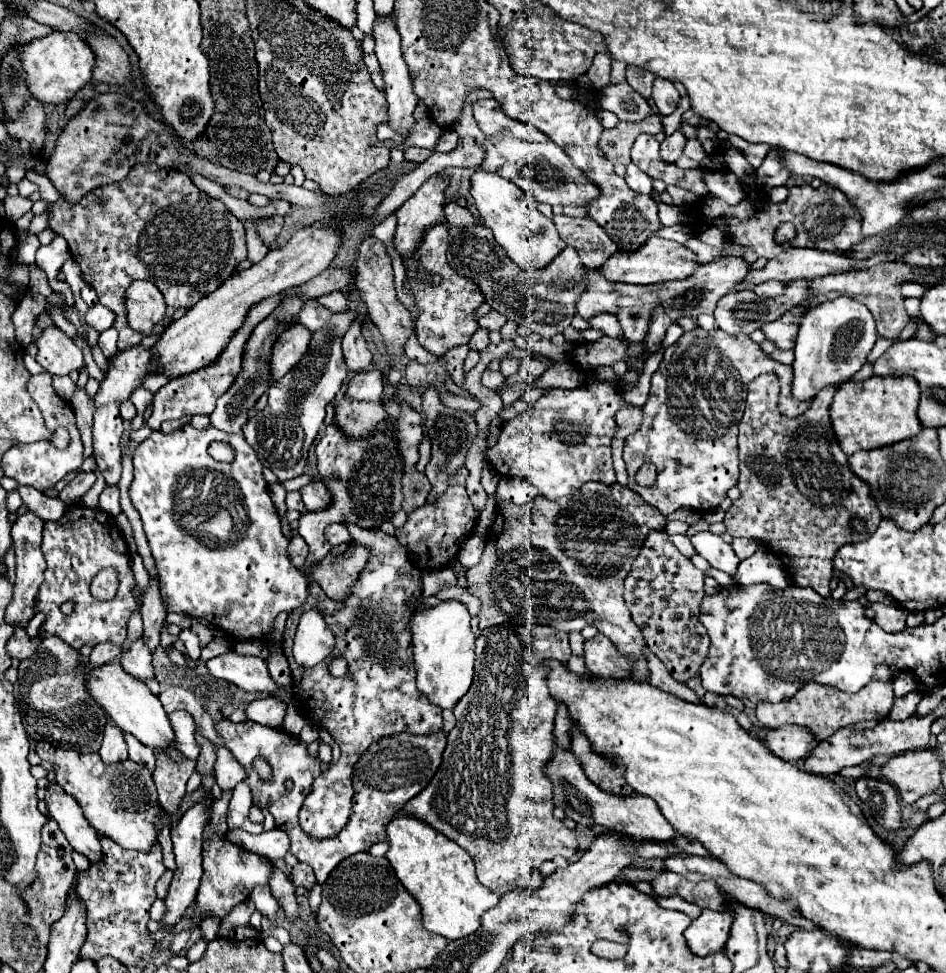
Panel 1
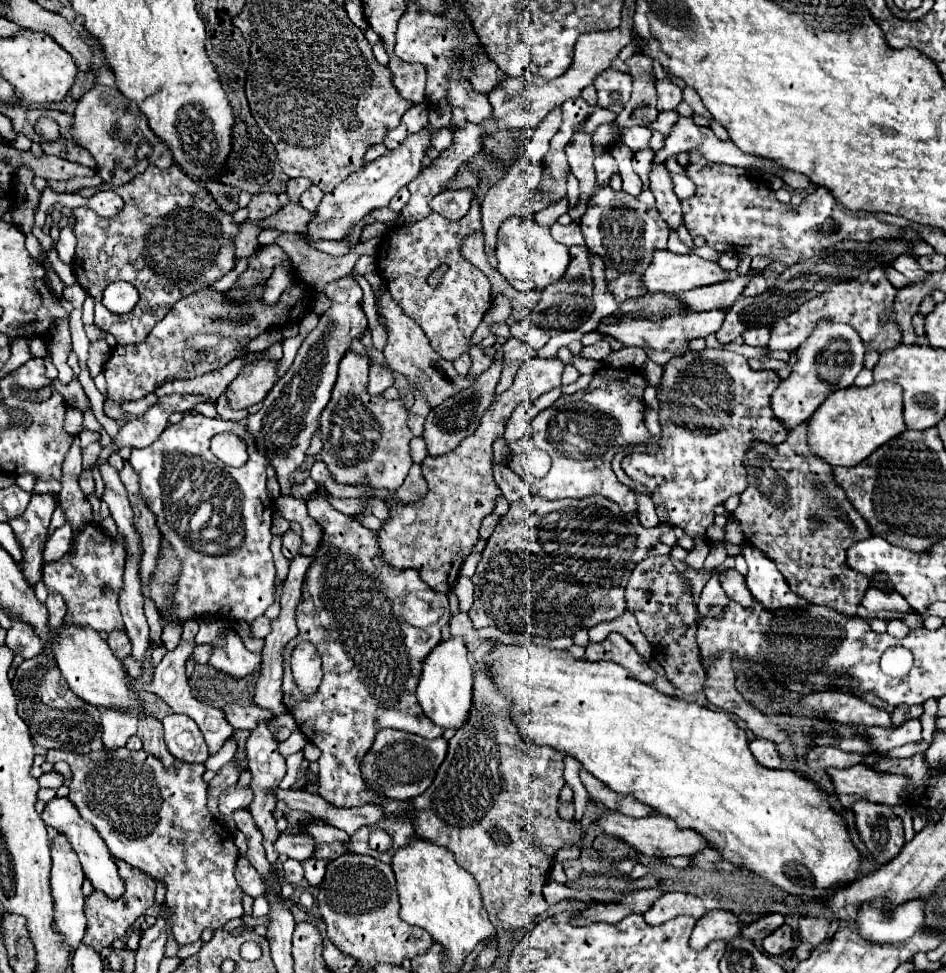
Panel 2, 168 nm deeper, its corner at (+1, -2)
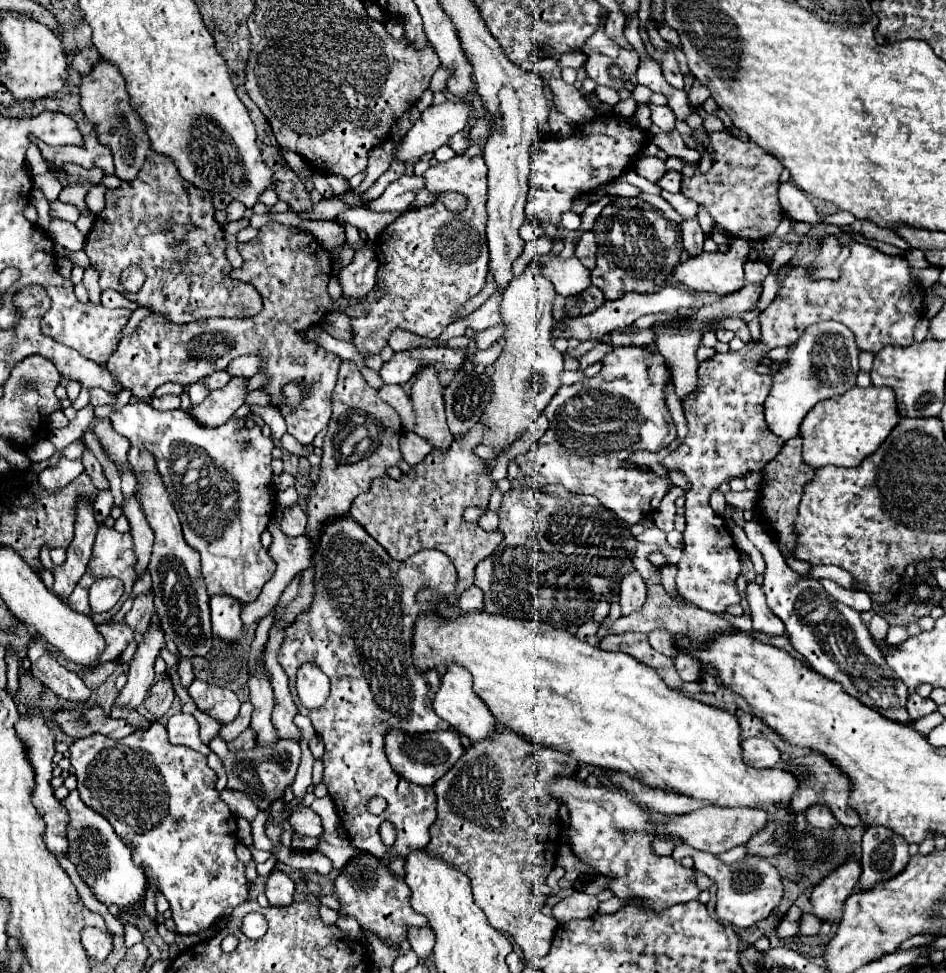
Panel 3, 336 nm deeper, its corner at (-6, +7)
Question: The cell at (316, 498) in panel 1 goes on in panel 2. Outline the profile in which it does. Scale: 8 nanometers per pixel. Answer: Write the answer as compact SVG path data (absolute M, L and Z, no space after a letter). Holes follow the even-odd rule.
M317 490L311 494L307 508L309 516L323 526L323 542L315 554L309 574L305 576L303 600L297 608L299 634L283 652L283 702L297 720L299 730L323 752L319 758L319 796L333 806L345 808L375 802L381 804L389 816L395 816L383 820L383 830L393 840L393 846L387 852L371 850L371 826L359 828L347 844L349 852L369 854L389 864L391 856L415 836L409 822L397 818L399 812L409 810L411 804L389 800L383 794L371 794L361 778L359 762L373 746L377 732L383 728L395 728L423 738L439 738L443 734L445 728L433 724L433 720L429 720L421 710L415 698L415 688L423 660L441 640L441 629L448 624L451 614L445 604L445 612L437 623L427 628L407 624L403 618L407 594L429 590L429 586L419 578L419 572L397 570L387 564L379 554L377 532L365 528L353 516L335 510L329 496L323 492ZM299 640L313 642L323 660L323 682L309 698L301 696L289 668L291 650Z

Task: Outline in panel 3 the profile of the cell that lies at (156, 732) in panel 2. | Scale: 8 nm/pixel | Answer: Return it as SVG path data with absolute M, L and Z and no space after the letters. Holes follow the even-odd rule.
M168 675L150 687L148 697L144 701L144 707L152 715L164 715L172 707L172 701L174 701L174 685L172 685L172 679Z

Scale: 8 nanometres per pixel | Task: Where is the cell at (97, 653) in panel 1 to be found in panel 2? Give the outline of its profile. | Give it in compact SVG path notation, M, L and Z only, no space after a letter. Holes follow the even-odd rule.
M119 630L111 632L109 638L107 638L107 644L109 644L109 648L113 650L113 654L119 660L125 660L131 654L131 644L129 644L129 638L127 638L127 634L123 630L121 632Z

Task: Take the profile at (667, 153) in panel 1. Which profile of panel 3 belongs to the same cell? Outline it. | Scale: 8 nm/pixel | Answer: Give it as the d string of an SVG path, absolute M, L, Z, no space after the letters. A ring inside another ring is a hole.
M684 221L680 229L682 229L684 249L690 253L690 257L700 255L700 251L704 251L704 231L700 229L698 221Z

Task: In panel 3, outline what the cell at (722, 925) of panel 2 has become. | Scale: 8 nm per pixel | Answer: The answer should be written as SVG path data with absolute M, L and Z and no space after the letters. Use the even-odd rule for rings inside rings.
M694 851L694 869L708 875L718 891L716 891L716 917L734 927L750 927L762 919L766 919L782 899L782 877L774 865L770 865L764 857L746 855L734 863L724 863L718 855Z

